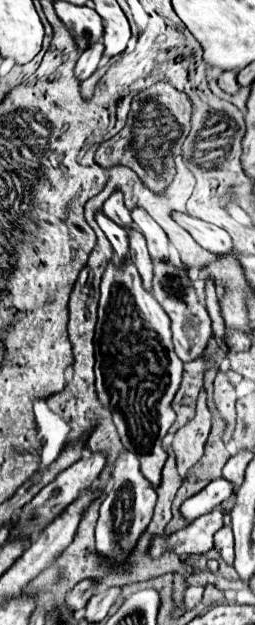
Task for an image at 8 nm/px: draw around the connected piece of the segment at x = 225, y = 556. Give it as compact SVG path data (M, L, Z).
M228 526L220 528L214 534L214 548L220 552L220 556L226 564L234 562L234 536L232 536L232 530Z

